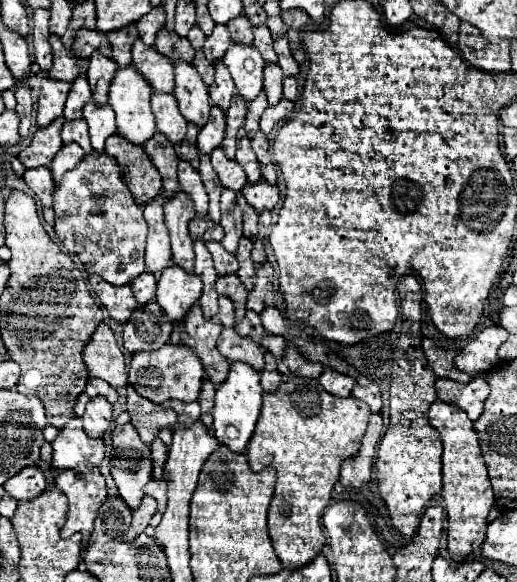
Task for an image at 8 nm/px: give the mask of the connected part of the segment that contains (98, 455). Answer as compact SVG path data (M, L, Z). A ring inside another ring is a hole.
M79 417L72 418L66 425L68 427L64 427L60 435L52 441L52 449L54 449L52 465L56 469L78 467L80 463L100 465L102 459L106 457L104 441L88 437Z

